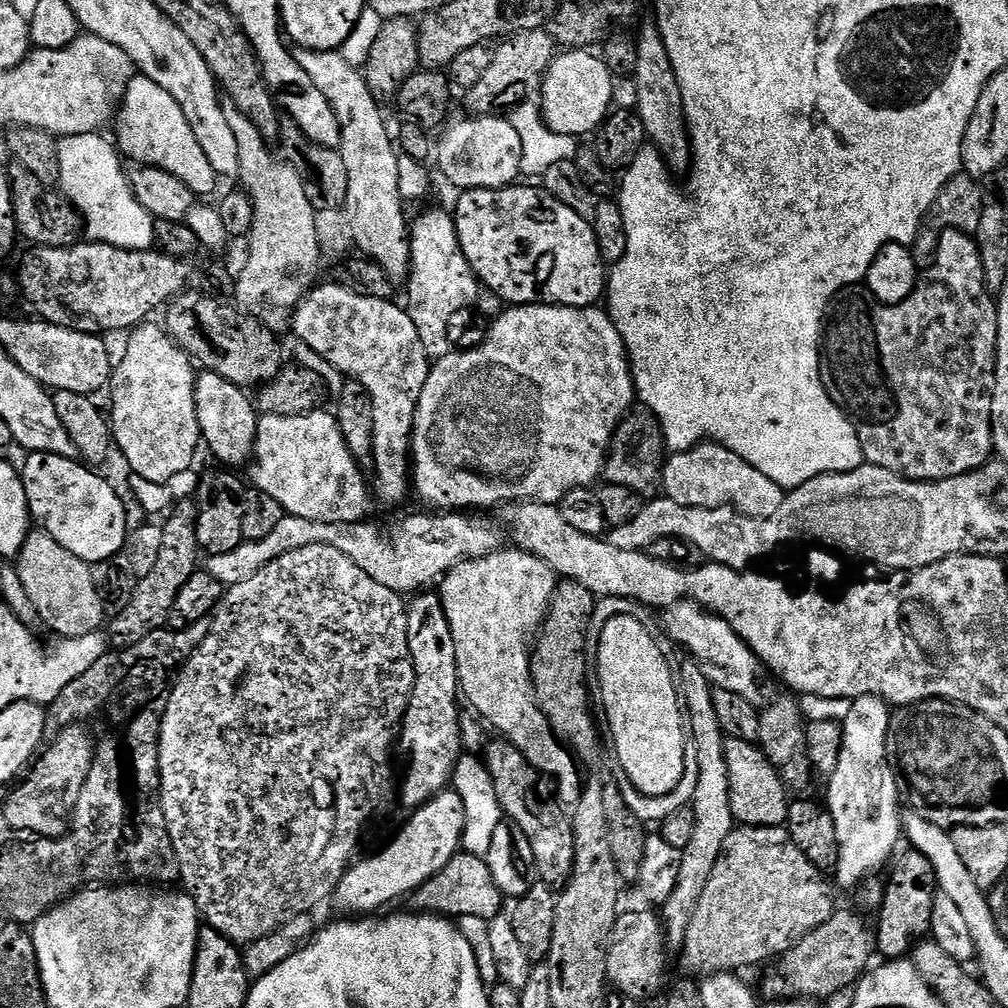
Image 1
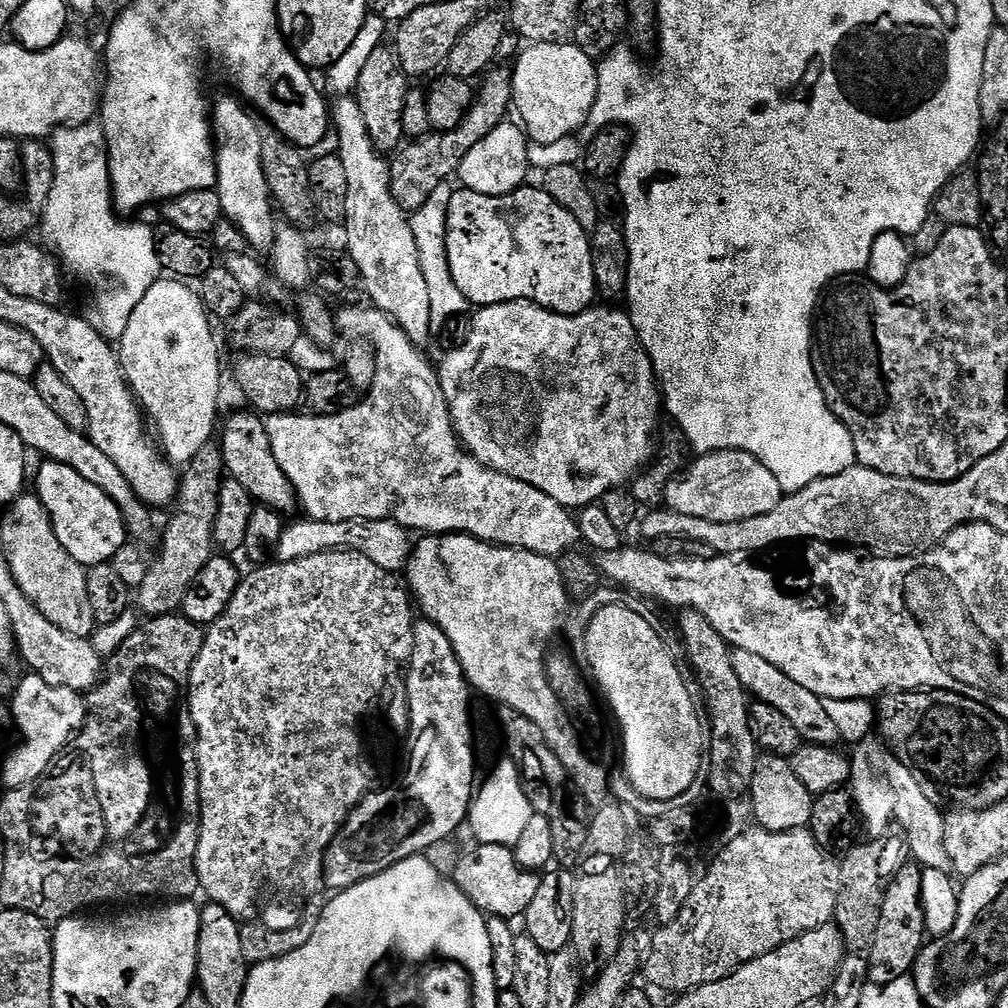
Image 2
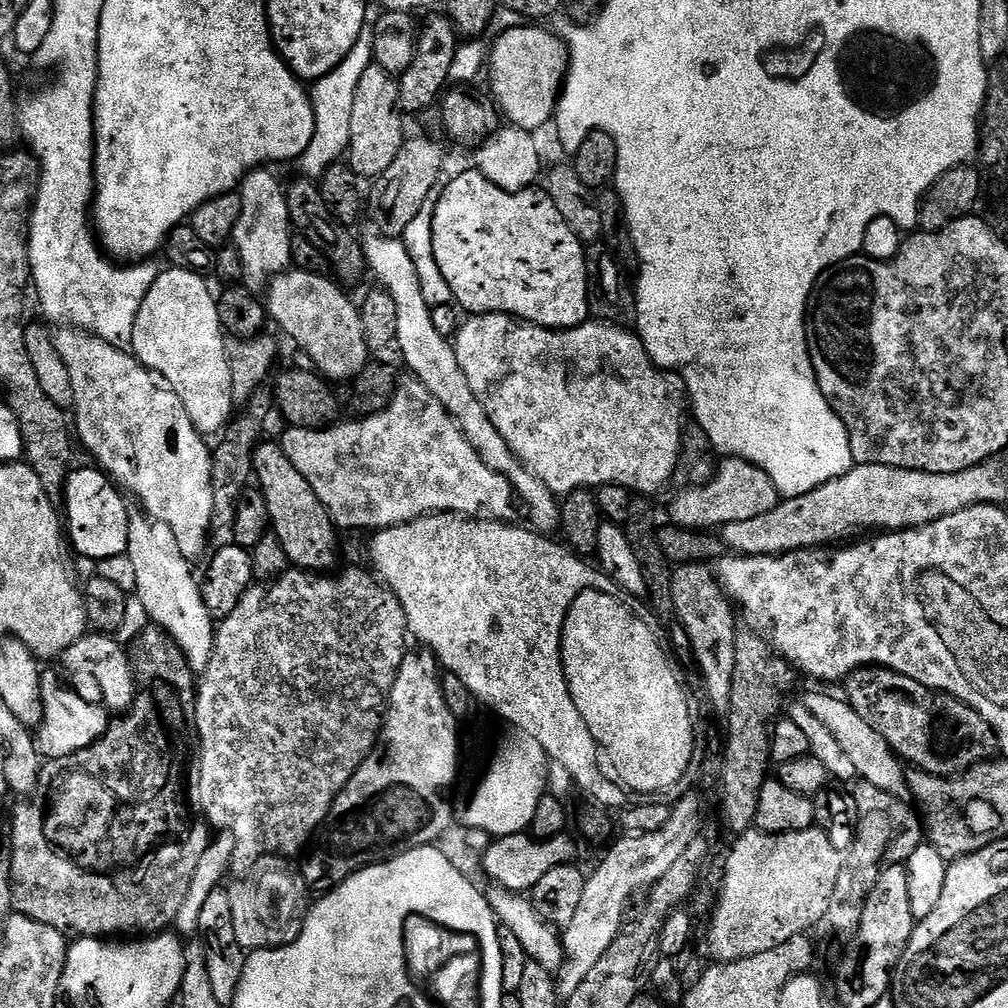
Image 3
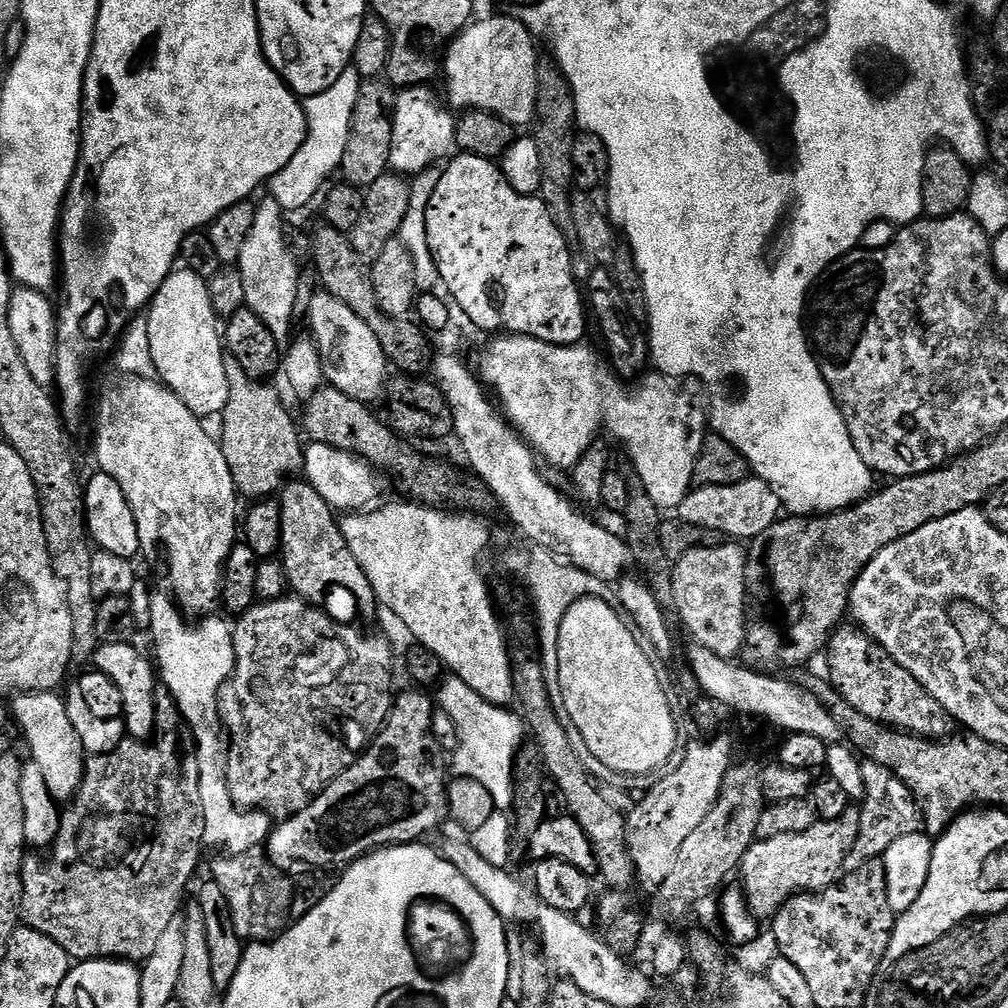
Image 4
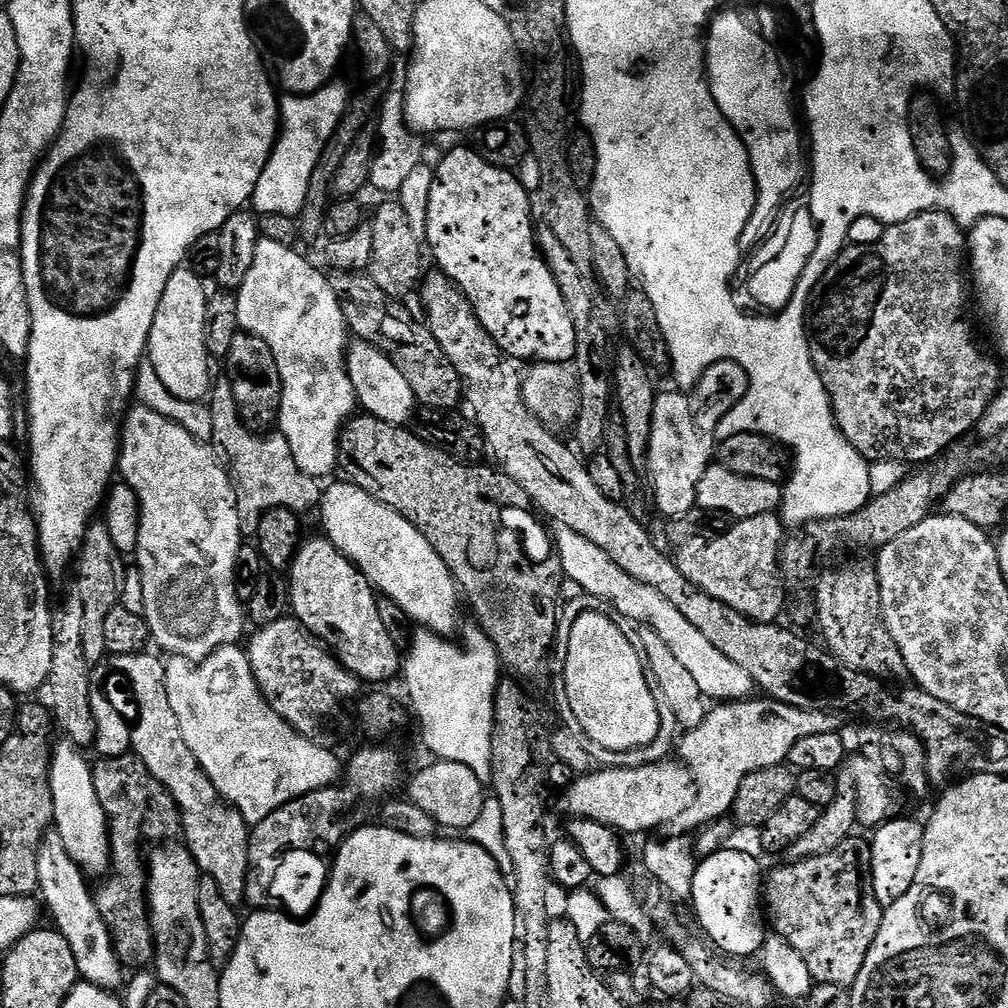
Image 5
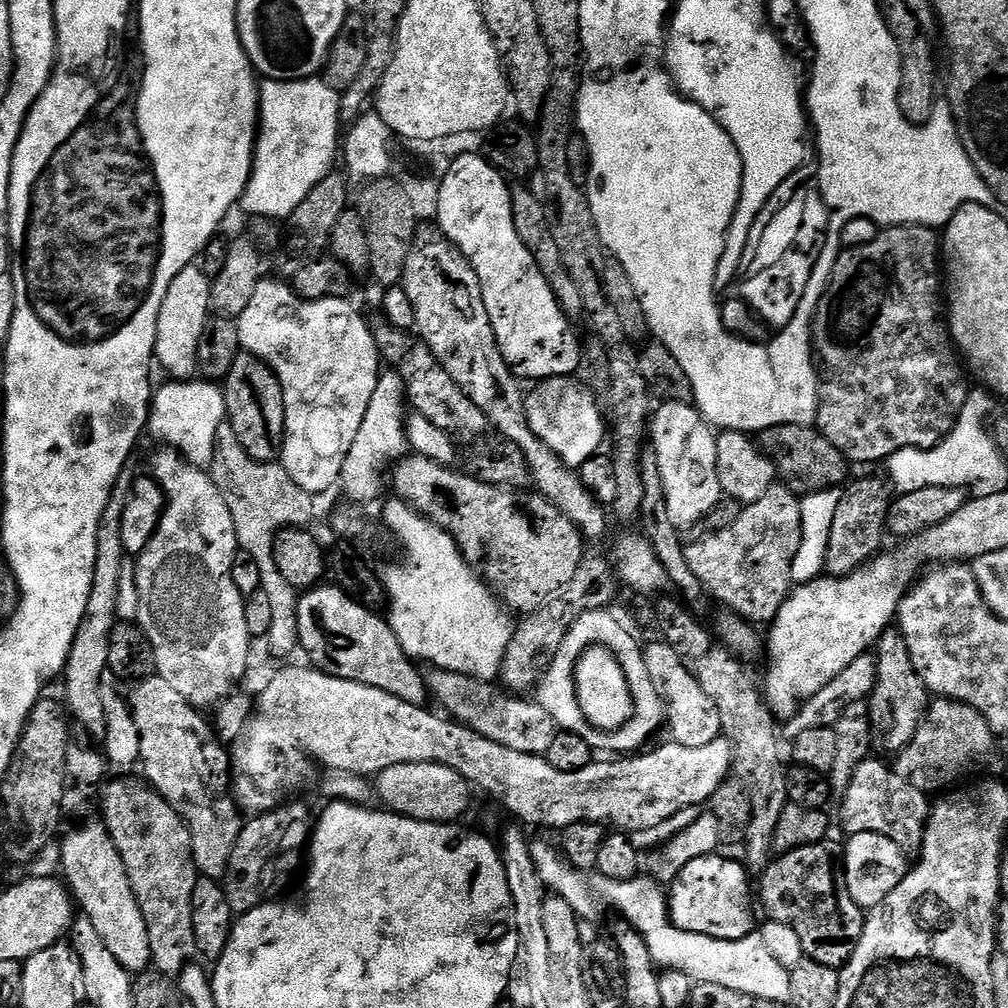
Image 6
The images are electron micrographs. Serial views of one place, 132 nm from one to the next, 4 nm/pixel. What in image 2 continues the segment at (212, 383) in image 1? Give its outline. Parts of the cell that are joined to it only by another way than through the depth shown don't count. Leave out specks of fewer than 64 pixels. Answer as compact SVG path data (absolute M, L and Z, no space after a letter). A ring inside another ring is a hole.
M255 411L236 412L224 424L224 433L219 433L218 443L224 456L227 475L242 482L257 505L273 508L278 513L297 511L296 492L290 486L286 474L278 466L278 460L270 450L270 438L266 434L264 420Z

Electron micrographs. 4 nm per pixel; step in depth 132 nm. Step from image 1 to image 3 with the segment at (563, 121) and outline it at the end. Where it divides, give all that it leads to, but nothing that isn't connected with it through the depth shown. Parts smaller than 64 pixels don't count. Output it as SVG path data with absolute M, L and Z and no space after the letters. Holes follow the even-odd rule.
M523 26L516 29L501 31L495 38L496 45L490 48L486 67L488 84L492 87L491 99L494 101L501 117L511 127L524 129L528 133L535 133L544 123L551 121L556 114L556 102L564 87L564 78L568 74L567 45L559 35L547 32L544 26Z

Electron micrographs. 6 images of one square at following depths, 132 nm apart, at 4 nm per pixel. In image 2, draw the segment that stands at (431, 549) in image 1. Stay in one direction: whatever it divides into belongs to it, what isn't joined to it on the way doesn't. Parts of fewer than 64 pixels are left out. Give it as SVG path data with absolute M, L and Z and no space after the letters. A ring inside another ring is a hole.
M300 518L297 524L289 523L274 545L274 556L279 563L294 562L310 554L329 552L332 548L348 548L351 552L366 554L374 566L396 574L407 565L412 555L413 537L409 529L403 528L393 520L351 520L350 522L318 522Z

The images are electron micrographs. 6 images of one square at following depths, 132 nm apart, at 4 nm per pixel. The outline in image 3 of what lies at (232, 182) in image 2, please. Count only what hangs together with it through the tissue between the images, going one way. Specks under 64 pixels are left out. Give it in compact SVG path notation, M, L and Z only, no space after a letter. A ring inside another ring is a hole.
M257 170L248 173L238 189L242 198L242 214L238 218L234 246L244 263L243 283L253 290L263 289L270 278L277 273L287 272L292 264L294 229L288 219L286 188L268 172L271 171Z

